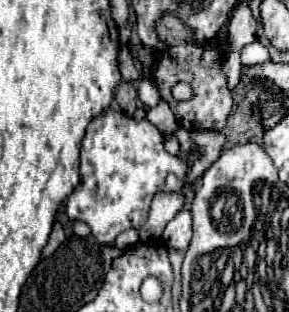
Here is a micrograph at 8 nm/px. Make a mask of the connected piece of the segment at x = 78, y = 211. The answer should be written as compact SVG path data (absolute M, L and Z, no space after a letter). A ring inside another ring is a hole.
M109 108L101 116L91 120L91 124L87 126L87 132L81 142L81 182L73 190L73 194L67 198L65 212L67 212L69 220L85 222L91 228L91 234L97 238L99 244L113 246L115 238L121 232L125 232L129 228L139 230L147 222L149 206L151 206L151 200L155 198L155 194L159 194L159 192L169 194L169 192L183 190L187 170L189 170L189 166L185 160L181 160L179 156L171 156L165 150L163 134L149 120L133 120L127 114ZM169 176L177 178L175 188L167 188Z

